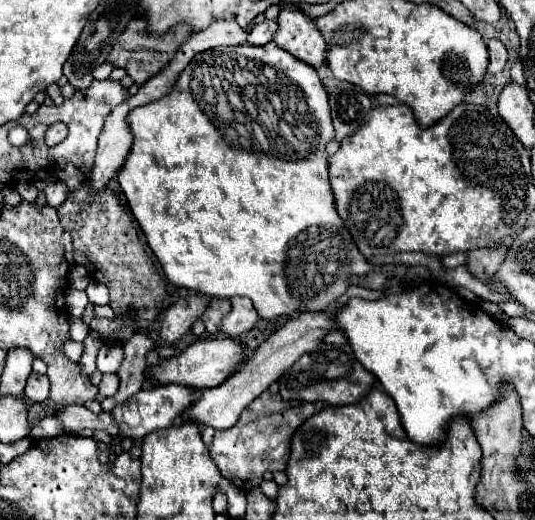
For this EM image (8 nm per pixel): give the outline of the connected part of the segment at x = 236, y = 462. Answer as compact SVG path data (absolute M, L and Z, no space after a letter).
M262 392L238 418L236 426L214 434L212 460L216 462L222 478L230 480L238 490L250 492L258 488L266 472L285 471L290 456L290 442L296 428L320 410L320 404L282 402L272 392Z

